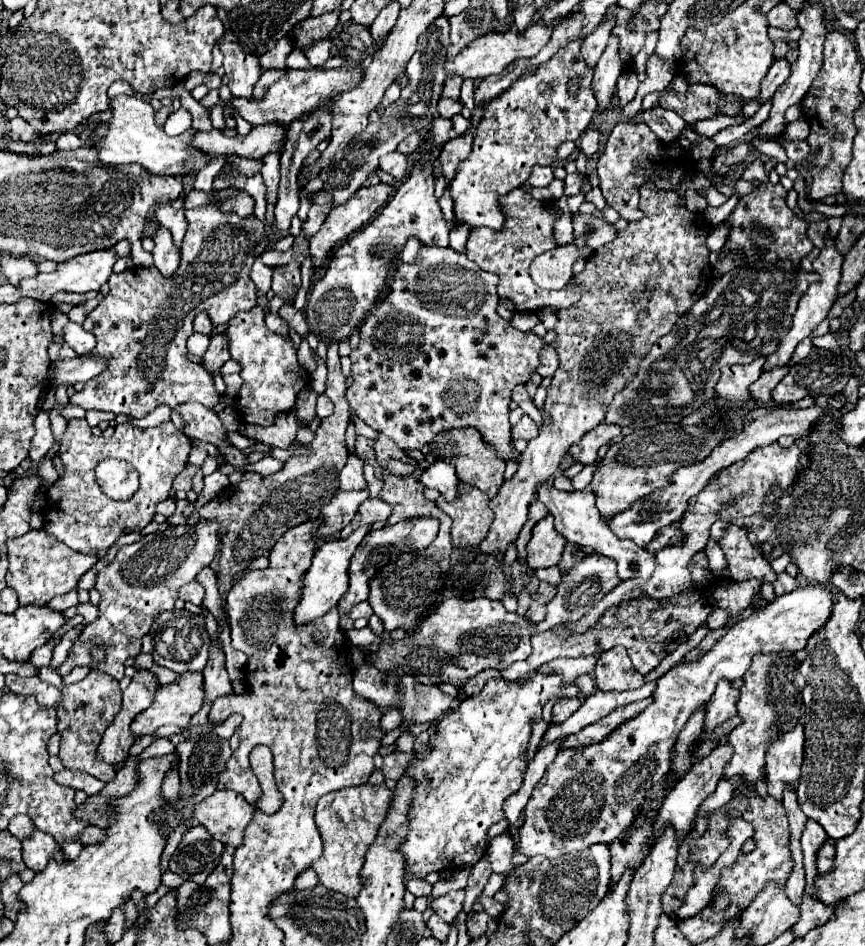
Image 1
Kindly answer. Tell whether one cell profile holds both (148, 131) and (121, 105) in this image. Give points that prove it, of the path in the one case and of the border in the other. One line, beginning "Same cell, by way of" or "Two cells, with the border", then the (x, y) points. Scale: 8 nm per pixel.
Same cell, by way of (135, 121)

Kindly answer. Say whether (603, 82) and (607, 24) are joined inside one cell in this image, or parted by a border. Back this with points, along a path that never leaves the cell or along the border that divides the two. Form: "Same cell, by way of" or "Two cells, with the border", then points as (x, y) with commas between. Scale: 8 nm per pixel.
Two cells, with the border (594, 66), (598, 63), (600, 56), (602, 56), (602, 54), (604, 53), (604, 48), (606, 48), (608, 40), (610, 39), (611, 35)

